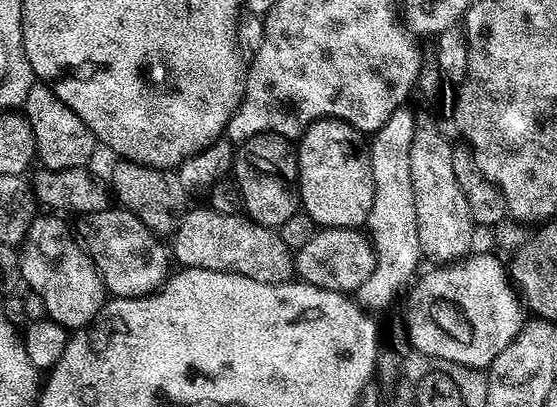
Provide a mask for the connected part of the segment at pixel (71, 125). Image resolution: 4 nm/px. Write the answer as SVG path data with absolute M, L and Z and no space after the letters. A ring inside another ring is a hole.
M35 82L30 85L28 98L22 103L21 111L32 126L34 155L42 168L72 170L87 167L94 156L96 137L92 129L50 89L50 85Z

